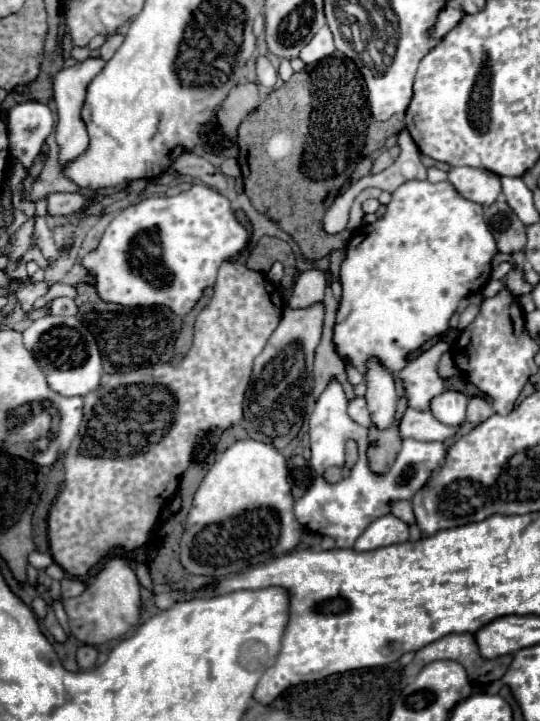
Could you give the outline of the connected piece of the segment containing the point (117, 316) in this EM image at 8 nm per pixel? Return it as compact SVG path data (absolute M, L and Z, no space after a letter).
M77 283L77 317L95 337L101 357L109 363L103 363L105 373L119 373L127 369L143 369L151 365L171 363L173 345L181 331L181 319L173 315L167 307L137 307L127 309L121 305L103 303L97 291L87 283Z

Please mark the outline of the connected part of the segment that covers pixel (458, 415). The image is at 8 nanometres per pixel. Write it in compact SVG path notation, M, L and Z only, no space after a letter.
M443 391L439 397L431 399L431 413L437 421L445 425L459 425L465 421L467 397L459 391Z

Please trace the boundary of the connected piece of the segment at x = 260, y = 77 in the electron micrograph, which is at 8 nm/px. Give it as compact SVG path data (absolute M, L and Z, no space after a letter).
M257 57L257 83L265 85L265 87L273 87L277 83L277 69L271 65L271 61L267 57Z

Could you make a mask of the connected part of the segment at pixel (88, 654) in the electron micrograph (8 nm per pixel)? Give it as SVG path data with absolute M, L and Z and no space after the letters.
M81 645L77 651L77 663L81 669L91 669L97 661L97 649L91 645Z

